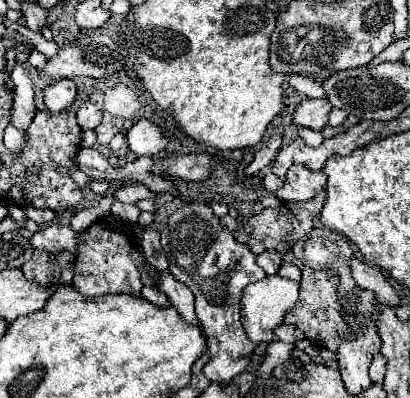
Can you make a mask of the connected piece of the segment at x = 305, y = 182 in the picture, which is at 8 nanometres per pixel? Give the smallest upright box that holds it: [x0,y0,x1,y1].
[274,165,326,201]

